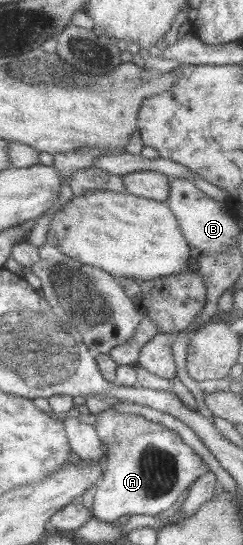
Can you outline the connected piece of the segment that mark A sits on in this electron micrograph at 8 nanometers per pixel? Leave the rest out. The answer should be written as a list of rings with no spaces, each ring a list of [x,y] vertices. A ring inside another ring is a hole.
[[[111,407],[98,412],[93,426],[106,455],[106,467],[101,481],[96,485],[91,516],[100,522],[114,522],[119,517],[128,515],[156,516],[166,512],[174,504],[182,491],[186,490],[198,477],[208,473],[206,464],[180,437],[158,422],[152,422],[142,416],[113,410]]]

